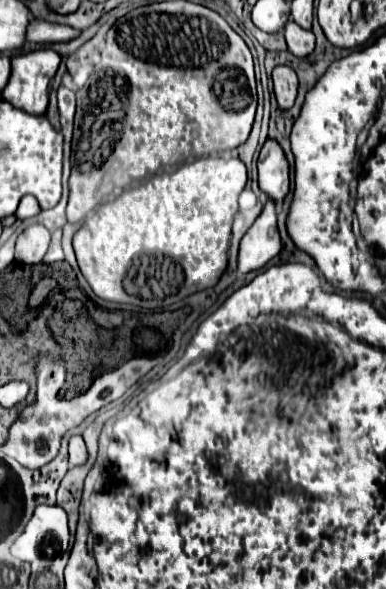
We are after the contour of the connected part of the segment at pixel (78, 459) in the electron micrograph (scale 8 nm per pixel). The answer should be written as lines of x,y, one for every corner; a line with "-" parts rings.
75,435
71,437
69,441
69,463
75,467
75,465
83,465
87,461
87,447
85,447
85,441
81,435

